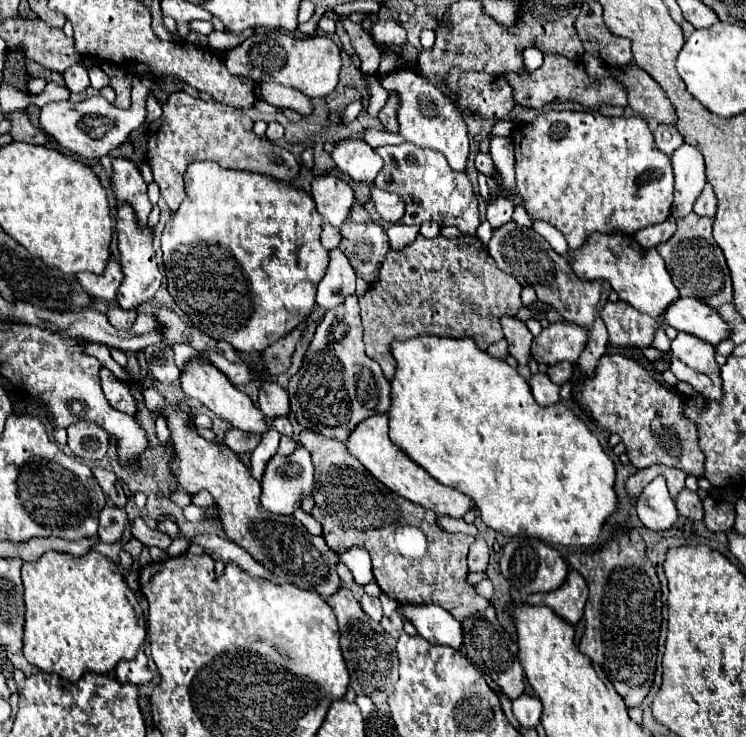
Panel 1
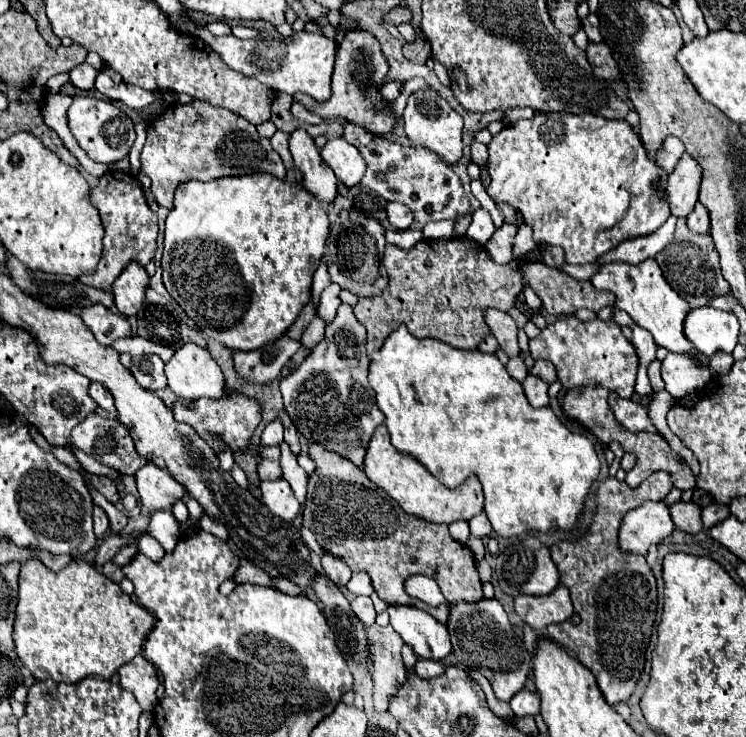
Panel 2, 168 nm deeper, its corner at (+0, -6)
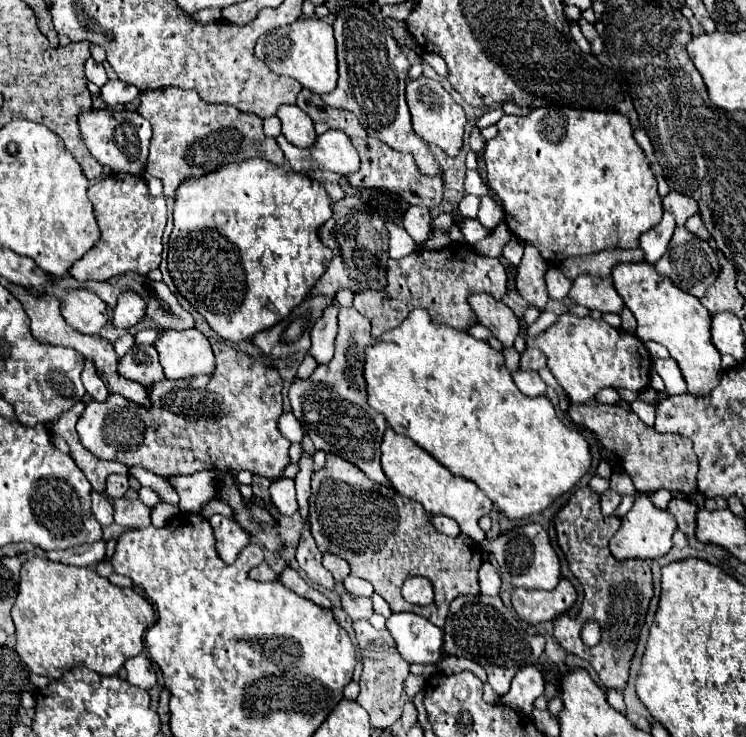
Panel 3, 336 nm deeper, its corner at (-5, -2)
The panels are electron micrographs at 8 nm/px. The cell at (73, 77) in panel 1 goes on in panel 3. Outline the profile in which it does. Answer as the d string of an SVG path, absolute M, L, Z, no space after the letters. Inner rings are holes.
M88 59L88 61L86 61L86 77L88 77L94 85L98 85L98 87L102 87L102 85L108 81L106 71L104 71L104 65L102 65L102 63L96 63L94 59Z

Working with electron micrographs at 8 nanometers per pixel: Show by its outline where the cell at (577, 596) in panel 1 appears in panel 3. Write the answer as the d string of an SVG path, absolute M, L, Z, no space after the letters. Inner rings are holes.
M562 577L552 591L534 591L526 587L512 589L512 607L520 619L530 625L552 621L556 615L568 611L576 601L572 583Z

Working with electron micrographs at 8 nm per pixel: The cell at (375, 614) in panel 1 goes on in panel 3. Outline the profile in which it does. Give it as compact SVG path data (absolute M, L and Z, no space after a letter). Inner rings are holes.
M342 593L340 601L342 601L342 609L350 615L352 621L370 619L372 613L374 613L372 611L372 601L368 597L352 597L348 593Z

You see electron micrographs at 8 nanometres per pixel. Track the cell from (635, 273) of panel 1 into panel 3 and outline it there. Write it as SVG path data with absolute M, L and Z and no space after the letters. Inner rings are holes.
M620 263L612 271L612 279L614 289L624 299L624 305L634 313L638 321L636 337L642 343L656 341L664 345L684 375L688 387L686 391L694 397L708 397L710 391L718 385L722 375L720 353L714 347L710 335L708 309L694 295L680 291L670 279L664 279L664 275L656 273L656 269L650 263L640 265Z

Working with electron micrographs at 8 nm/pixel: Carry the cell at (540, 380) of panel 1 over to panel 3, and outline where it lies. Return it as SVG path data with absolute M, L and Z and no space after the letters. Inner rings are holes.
M518 369L516 373L512 373L512 379L514 379L516 387L528 397L546 395L546 383L540 379L540 375L536 371L522 371L522 369Z

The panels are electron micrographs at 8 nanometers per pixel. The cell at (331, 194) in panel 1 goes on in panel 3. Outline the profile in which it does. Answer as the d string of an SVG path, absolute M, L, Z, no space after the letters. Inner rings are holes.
M280 105L276 117L282 123L282 135L292 145L298 145L302 149L312 147L312 143L316 141L314 121L298 105Z

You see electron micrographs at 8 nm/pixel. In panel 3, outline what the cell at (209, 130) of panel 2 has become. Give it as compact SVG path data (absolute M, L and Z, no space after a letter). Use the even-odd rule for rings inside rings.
M162 87L140 95L138 113L152 123L152 143L148 157L148 173L164 185L164 195L174 197L184 177L200 177L222 165L264 157L274 165L284 165L284 155L276 139L266 137L262 121L256 115L242 113L232 105L208 105L196 91Z

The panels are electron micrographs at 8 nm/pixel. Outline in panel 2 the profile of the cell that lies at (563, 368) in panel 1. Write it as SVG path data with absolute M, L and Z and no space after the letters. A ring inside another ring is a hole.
M537 361L535 367L531 369L531 375L547 381L547 383L555 383L557 381L557 373L555 373L555 365L551 361Z

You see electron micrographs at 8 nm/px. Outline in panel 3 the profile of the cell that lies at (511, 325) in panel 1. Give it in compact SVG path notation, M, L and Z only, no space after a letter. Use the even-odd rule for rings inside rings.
M474 293L468 297L468 303L476 313L478 323L488 327L504 347L512 347L516 335L520 333L518 317L514 311L488 293Z

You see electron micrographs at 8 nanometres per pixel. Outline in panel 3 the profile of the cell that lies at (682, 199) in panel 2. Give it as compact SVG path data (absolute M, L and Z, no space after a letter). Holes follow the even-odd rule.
M674 191L662 199L662 205L664 205L664 211L670 211L676 217L678 227L682 227L688 217L698 213L698 205L692 197L686 197L686 195L680 195Z

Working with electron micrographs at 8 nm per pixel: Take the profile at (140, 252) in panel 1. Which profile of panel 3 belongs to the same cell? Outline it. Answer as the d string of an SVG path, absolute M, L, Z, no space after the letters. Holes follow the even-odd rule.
M132 291L120 293L112 315L112 325L120 329L128 329L138 321L142 321L144 317L146 317L146 303L142 301L142 297Z

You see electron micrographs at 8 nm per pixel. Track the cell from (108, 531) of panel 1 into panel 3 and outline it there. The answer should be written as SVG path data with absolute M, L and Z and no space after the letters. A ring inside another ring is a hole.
M92 491L92 513L102 527L112 525L112 521L114 521L114 507L112 507L110 499L106 495L102 495L100 491Z

